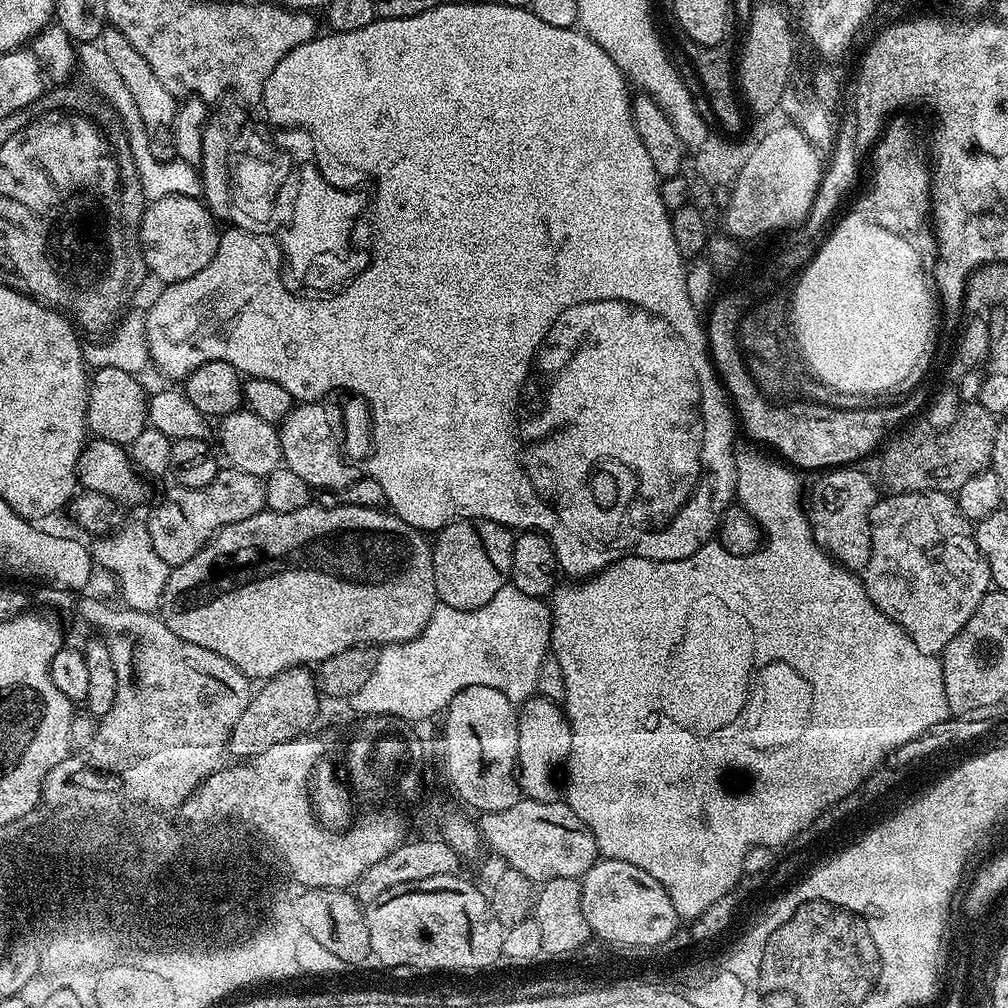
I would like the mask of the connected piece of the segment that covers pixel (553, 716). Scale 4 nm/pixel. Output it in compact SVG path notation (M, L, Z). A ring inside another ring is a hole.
M543 694L525 700L518 712L518 750L516 767L520 791L525 797L538 802L550 803L561 795L562 788L556 785L556 767L568 759L572 731L567 715L559 703L547 700Z

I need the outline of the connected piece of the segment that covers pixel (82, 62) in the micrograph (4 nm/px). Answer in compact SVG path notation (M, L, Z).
M100 43L80 44L76 48L76 62L79 71L84 71L100 87L101 94L99 93L99 95L110 106L120 108L120 112L124 112L124 120L127 121L128 132L131 133L132 144L130 147L135 149L135 154L139 157L137 164L140 165L141 175L144 177L145 192L148 192L149 196L156 196L157 198L170 198L171 196L199 197L201 195L201 178L195 167L177 158L165 159L162 163L152 155L152 143L146 134L146 126L142 126L142 118L138 114L138 100L132 97L130 90L126 87L126 82L122 82L118 70L114 70L114 66L106 59L106 53L103 52Z

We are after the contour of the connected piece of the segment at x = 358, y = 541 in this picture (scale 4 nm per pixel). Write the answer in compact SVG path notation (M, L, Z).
M313 502L307 504L302 510L290 510L290 514L278 514L265 510L254 514L254 518L246 518L243 522L234 522L226 526L212 537L211 542L205 548L198 550L198 554L194 554L190 562L182 562L182 566L169 571L166 590L162 594L162 602L158 609L160 619L164 620L166 626L178 638L221 655L222 658L232 662L252 682L266 681L272 676L282 674L287 668L319 666L331 655L339 654L350 647L387 646L412 640L422 632L438 603L434 582L432 544L429 537L416 528L411 528L409 524L402 522L388 510L341 503L337 503L335 507L323 508L319 502Z

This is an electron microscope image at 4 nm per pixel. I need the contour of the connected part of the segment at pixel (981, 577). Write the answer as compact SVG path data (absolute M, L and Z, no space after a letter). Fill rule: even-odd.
M897 492L895 494L884 494L881 495L875 504L871 505L868 517L870 518L872 545L870 546L870 562L866 562L866 566L862 569L862 583L870 602L874 602L874 606L879 612L890 617L910 637L914 642L914 646L918 646L918 650L922 650L931 656L943 653L944 647L958 635L962 630L962 626L966 626L966 622L970 622L974 610L978 610L982 598L993 587L990 566L986 562L986 558L981 554L980 547L976 544L973 521L966 519L960 507L956 505L955 499L946 492Z

